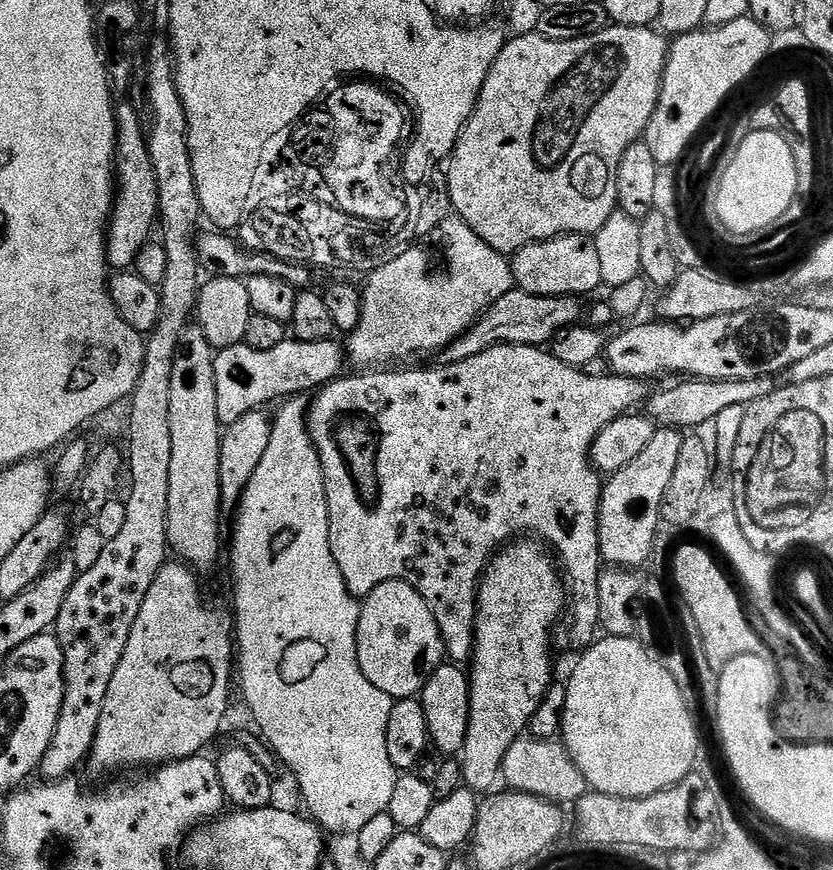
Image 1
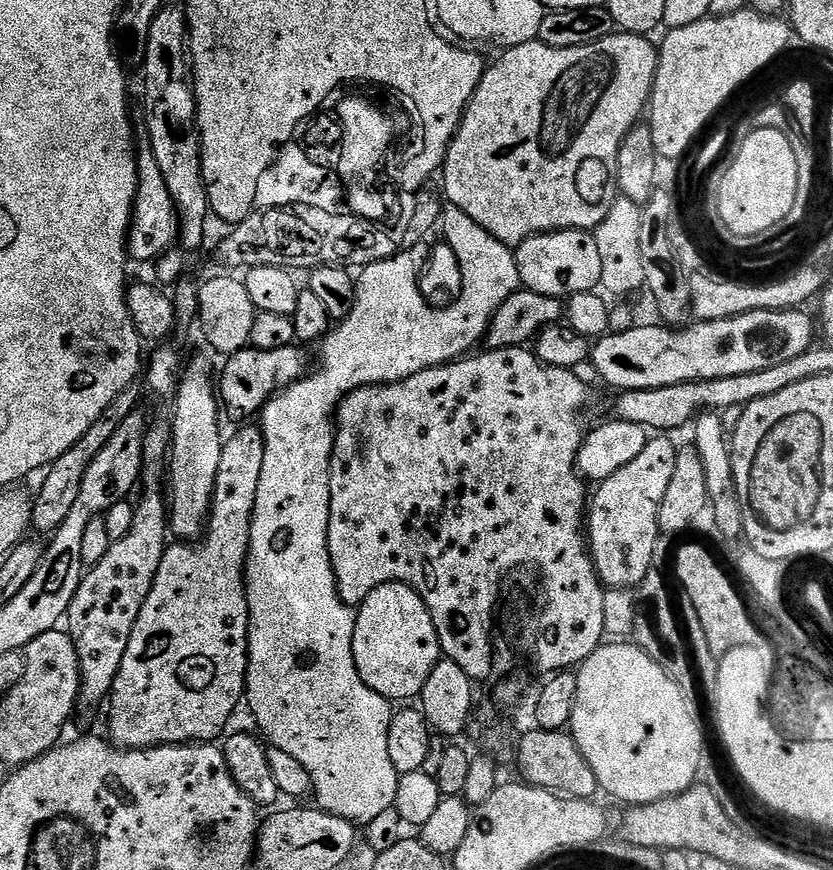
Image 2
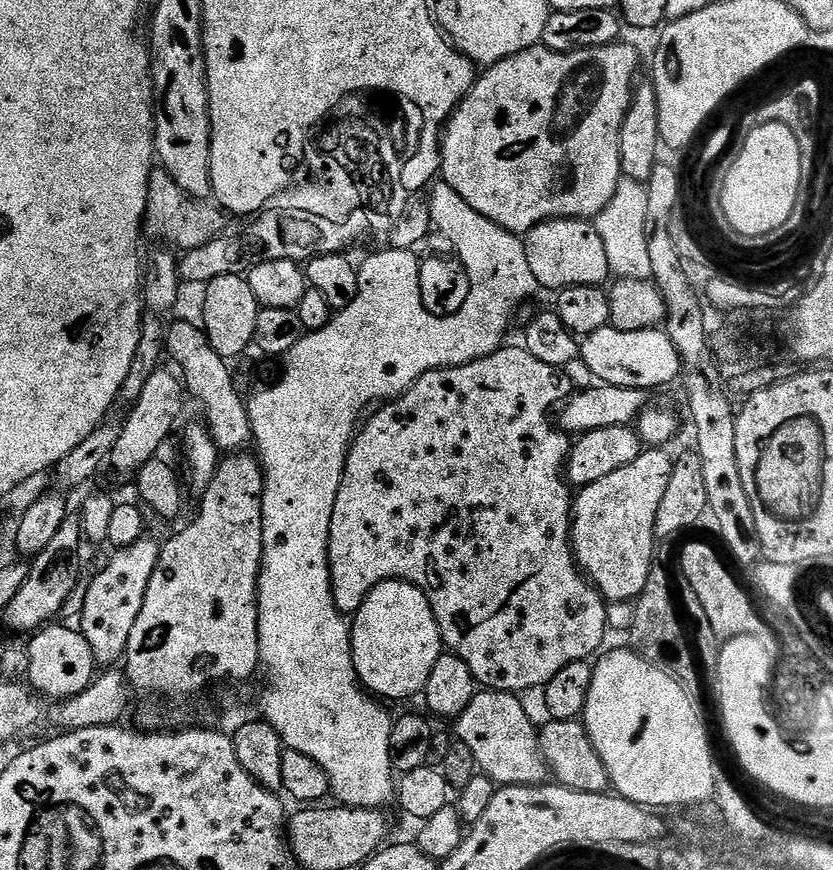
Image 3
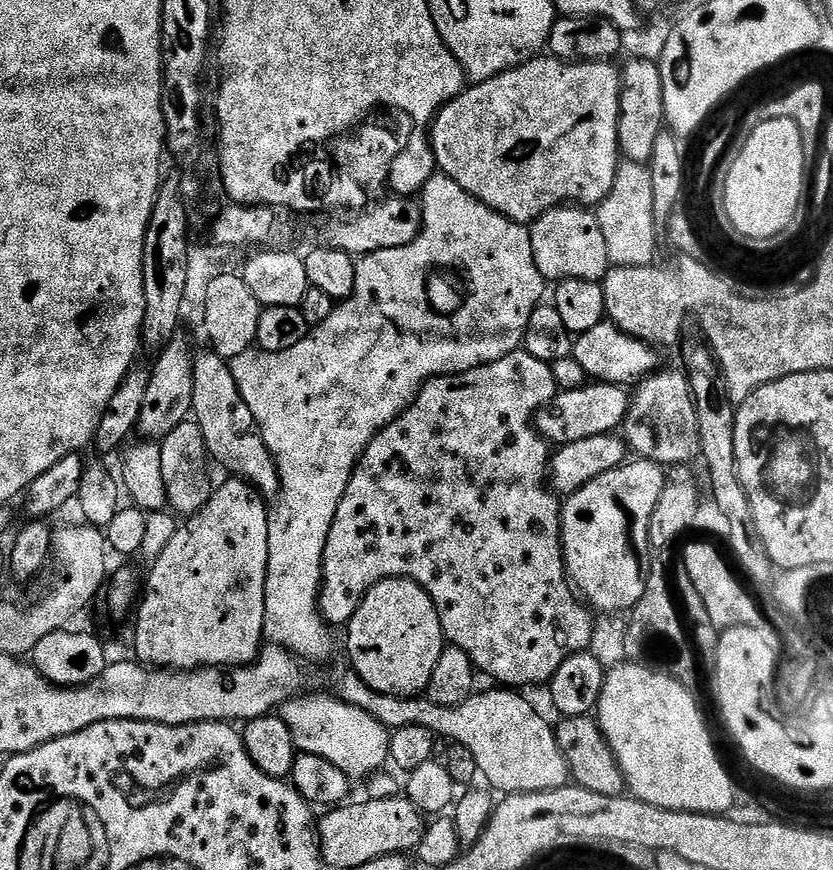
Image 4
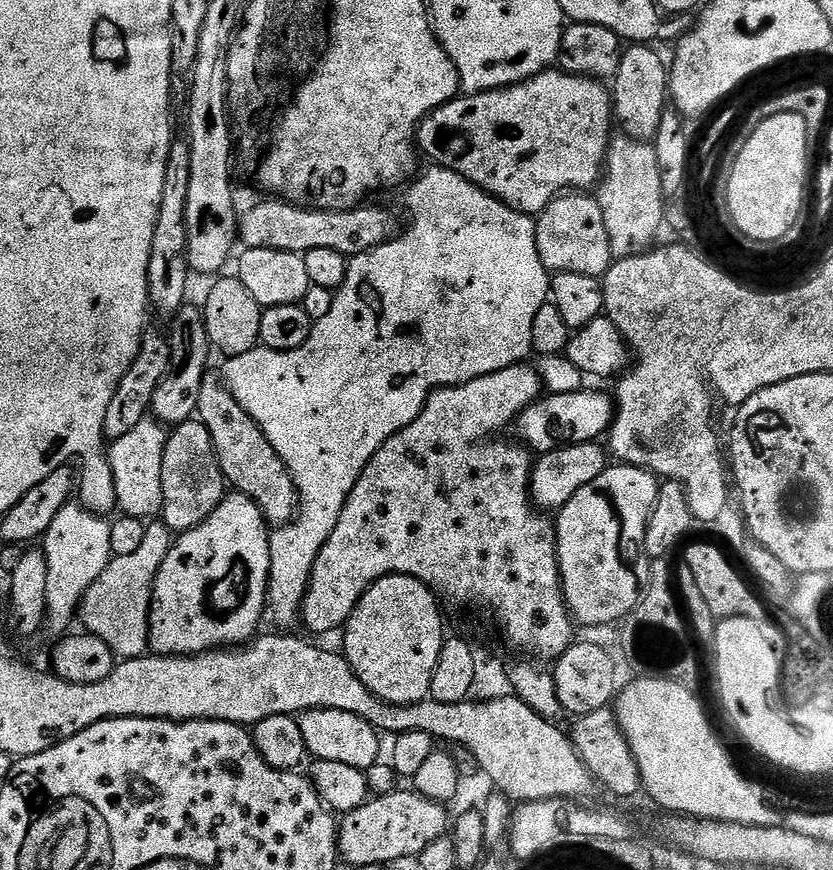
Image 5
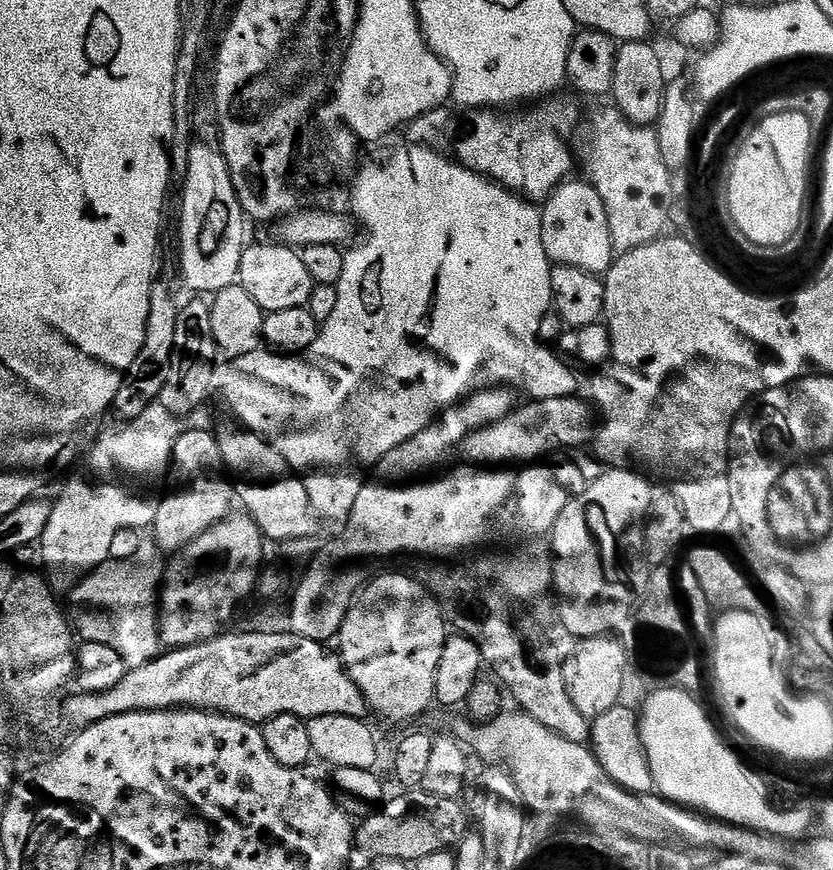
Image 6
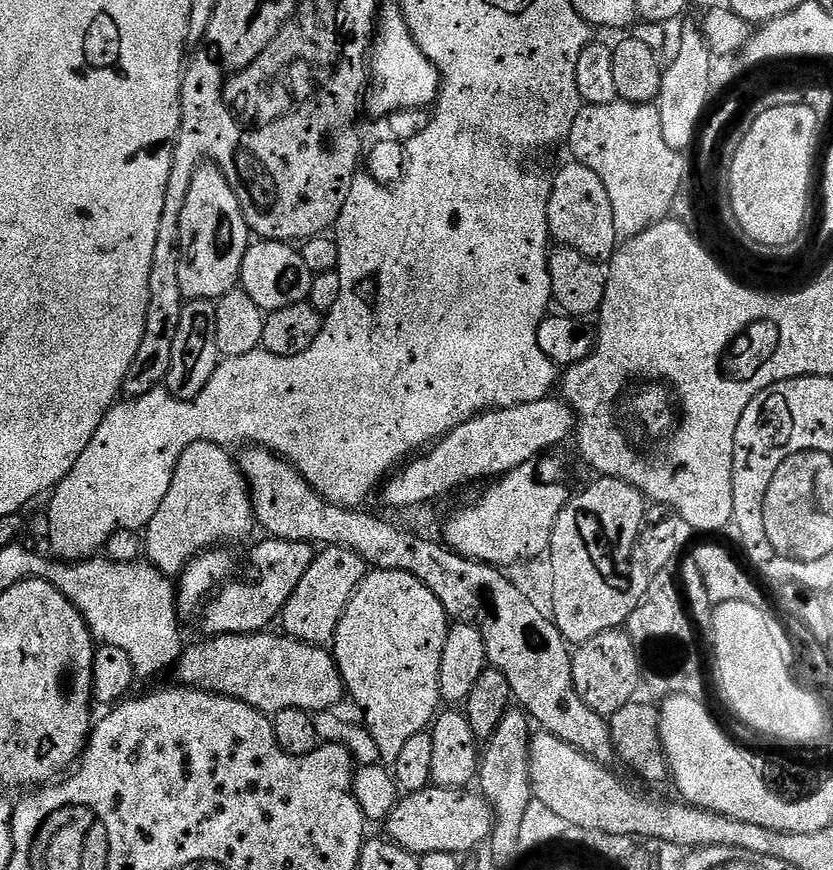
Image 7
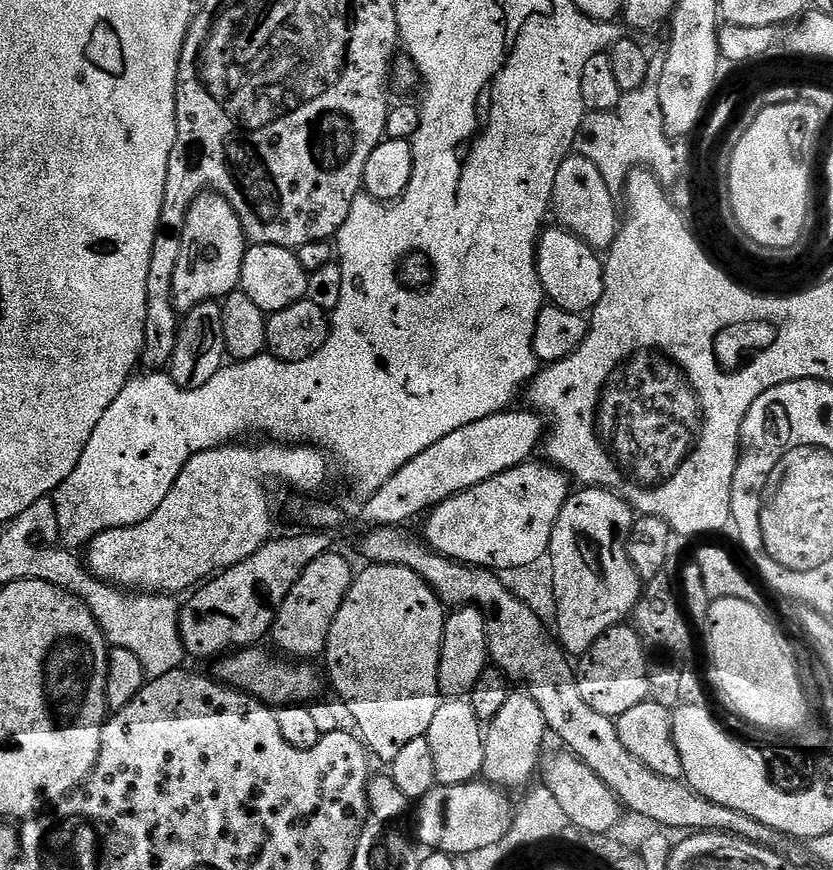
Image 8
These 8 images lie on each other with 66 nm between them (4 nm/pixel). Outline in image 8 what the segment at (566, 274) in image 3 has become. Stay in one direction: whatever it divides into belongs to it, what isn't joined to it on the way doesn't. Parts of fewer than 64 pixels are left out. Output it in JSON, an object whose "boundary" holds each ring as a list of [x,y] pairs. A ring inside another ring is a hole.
{"boundary":[[[575,154],[565,158],[562,166],[558,166],[558,178],[554,178],[554,194],[551,207],[557,216],[559,227],[567,228],[578,238],[585,240],[591,248],[607,250],[616,241],[621,217],[616,217],[617,197],[606,186],[598,166],[590,162],[590,158],[582,158]]]}

